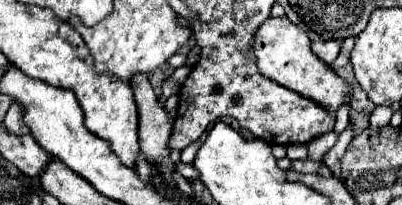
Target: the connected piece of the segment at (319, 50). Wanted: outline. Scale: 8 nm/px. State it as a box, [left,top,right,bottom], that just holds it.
[312,39,340,65]

